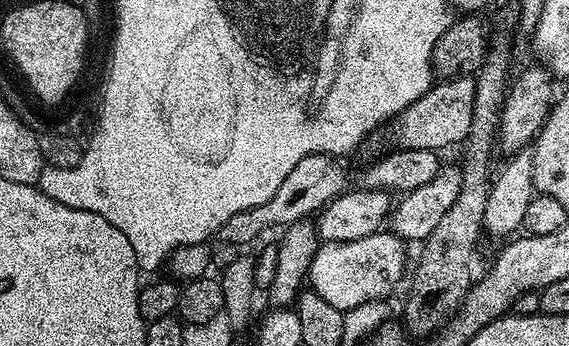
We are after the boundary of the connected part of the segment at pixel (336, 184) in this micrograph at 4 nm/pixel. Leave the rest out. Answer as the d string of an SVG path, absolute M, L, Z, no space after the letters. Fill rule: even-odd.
M326 152L309 154L289 170L285 182L277 186L273 198L261 206L253 206L249 210L241 210L241 214L233 214L229 222L225 222L218 230L218 239L223 239L227 244L251 244L266 228L282 230L287 225L314 217L323 211L331 201L348 191L347 172L342 168L336 157L328 156Z

